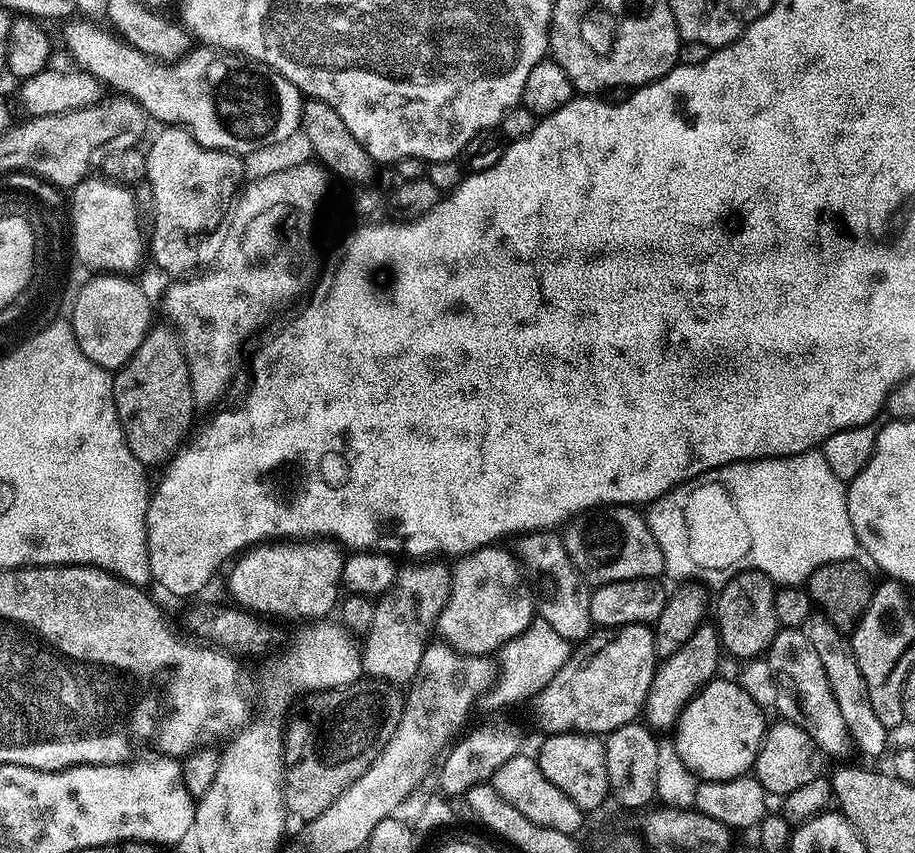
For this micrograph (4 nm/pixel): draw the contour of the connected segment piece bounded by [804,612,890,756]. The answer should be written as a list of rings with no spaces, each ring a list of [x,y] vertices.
[[[813,613],[804,625],[804,631],[814,645],[818,658],[822,662],[822,670],[826,670],[826,678],[830,682],[830,690],[834,690],[834,702],[838,702],[838,710],[842,714],[842,722],[846,726],[851,743],[856,744],[868,756],[880,756],[888,744],[889,729],[878,722],[874,715],[874,706],[870,706],[870,694],[866,694],[866,678],[862,678],[862,670],[858,670],[858,662],[854,658],[851,639],[823,615]]]

